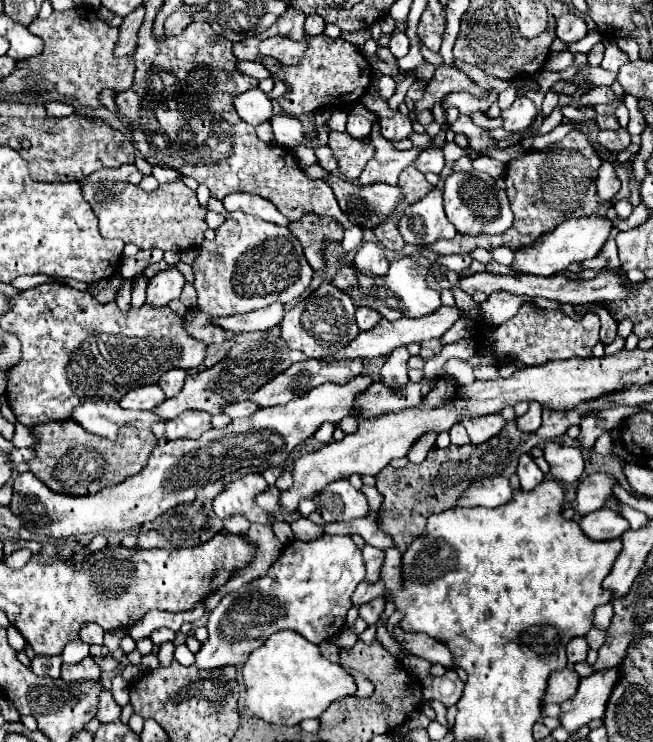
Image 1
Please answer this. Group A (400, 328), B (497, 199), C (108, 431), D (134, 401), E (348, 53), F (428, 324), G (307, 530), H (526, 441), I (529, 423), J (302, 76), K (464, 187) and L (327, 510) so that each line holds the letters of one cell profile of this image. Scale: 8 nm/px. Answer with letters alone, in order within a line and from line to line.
A F
B K
C
D
E J
G
H
I
L

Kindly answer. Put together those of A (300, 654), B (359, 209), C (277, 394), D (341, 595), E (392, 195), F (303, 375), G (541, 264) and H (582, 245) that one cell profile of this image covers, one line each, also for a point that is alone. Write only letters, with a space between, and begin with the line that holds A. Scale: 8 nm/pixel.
A
B E
C F
D
G H

